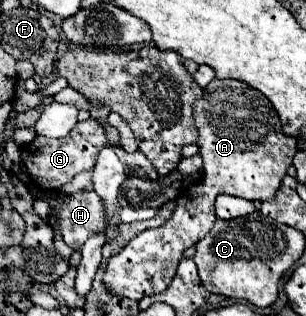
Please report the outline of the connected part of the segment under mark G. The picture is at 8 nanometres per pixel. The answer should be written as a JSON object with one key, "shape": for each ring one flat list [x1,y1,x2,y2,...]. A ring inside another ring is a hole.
{"shape":[[89,119,89,121,77,123,73,127,73,131,69,135,61,137,61,139,51,139,51,137,37,135,29,145,21,147,21,165,25,165,29,177,33,179,33,183,41,191,51,193,51,191,61,189,65,183,69,183,77,173,93,169,93,165,97,161,99,147,103,147,103,143,107,143,105,129,97,121]]}

